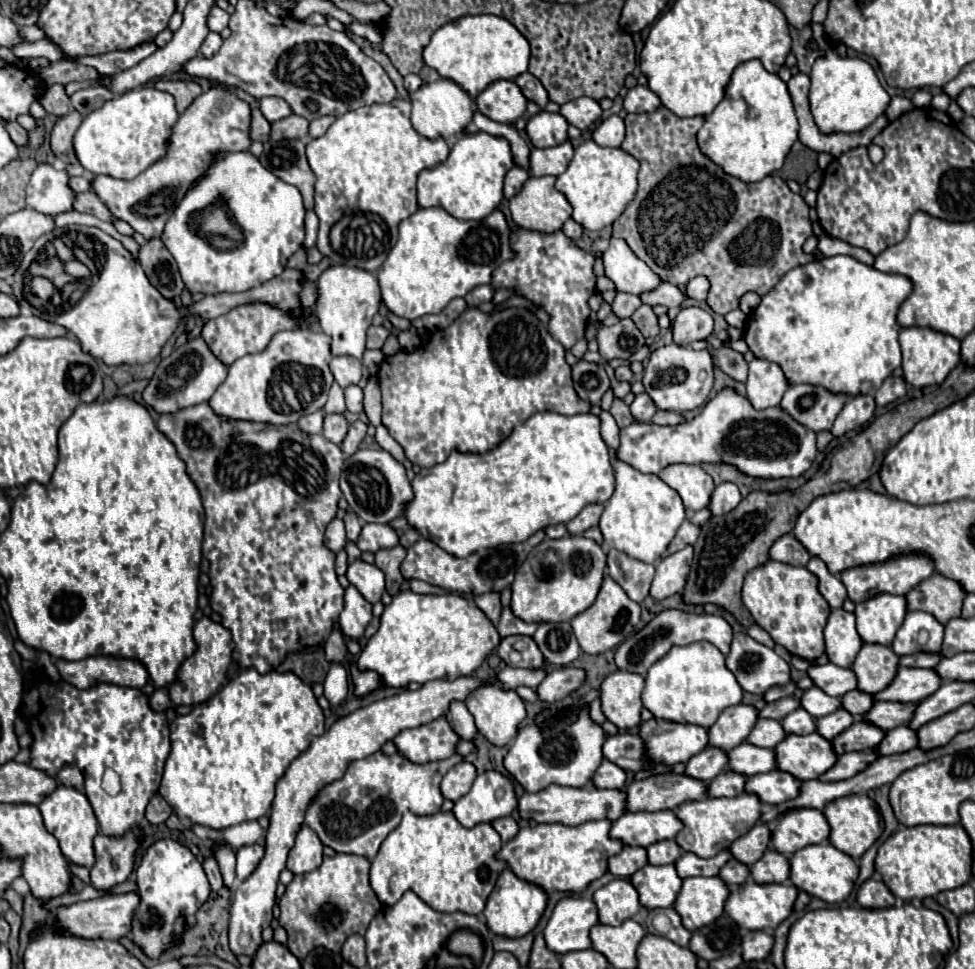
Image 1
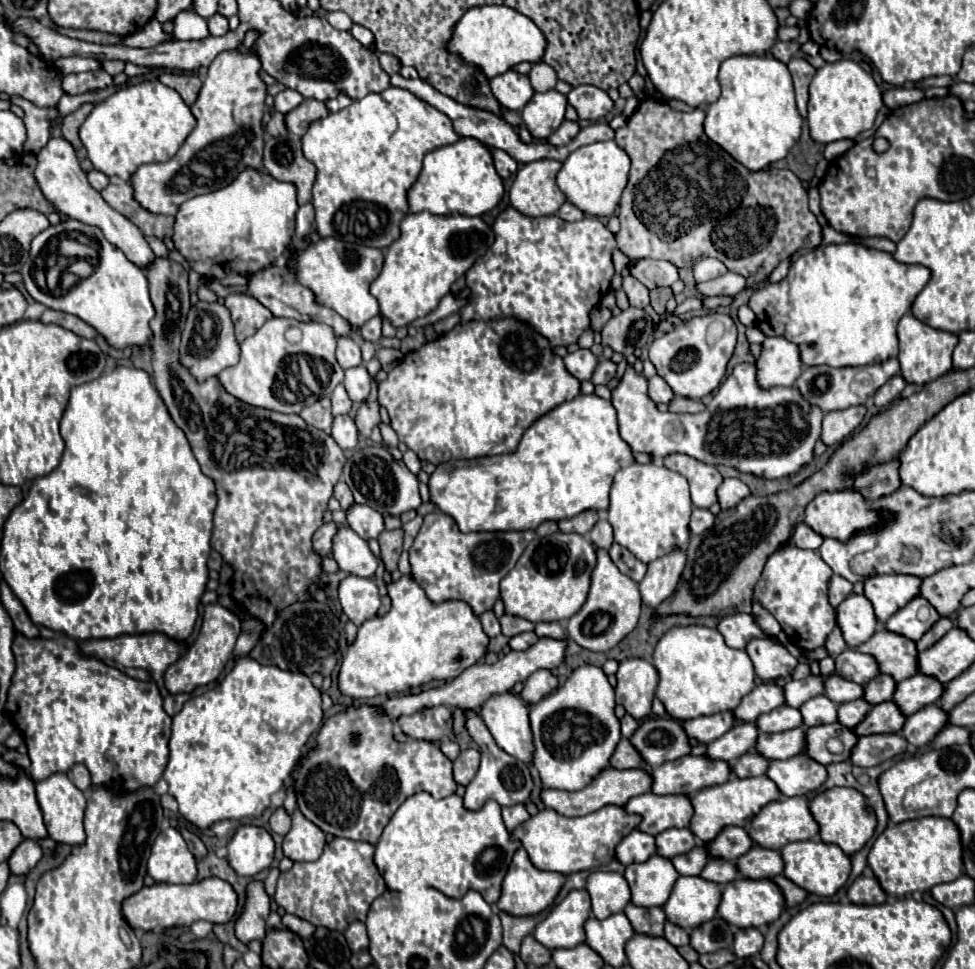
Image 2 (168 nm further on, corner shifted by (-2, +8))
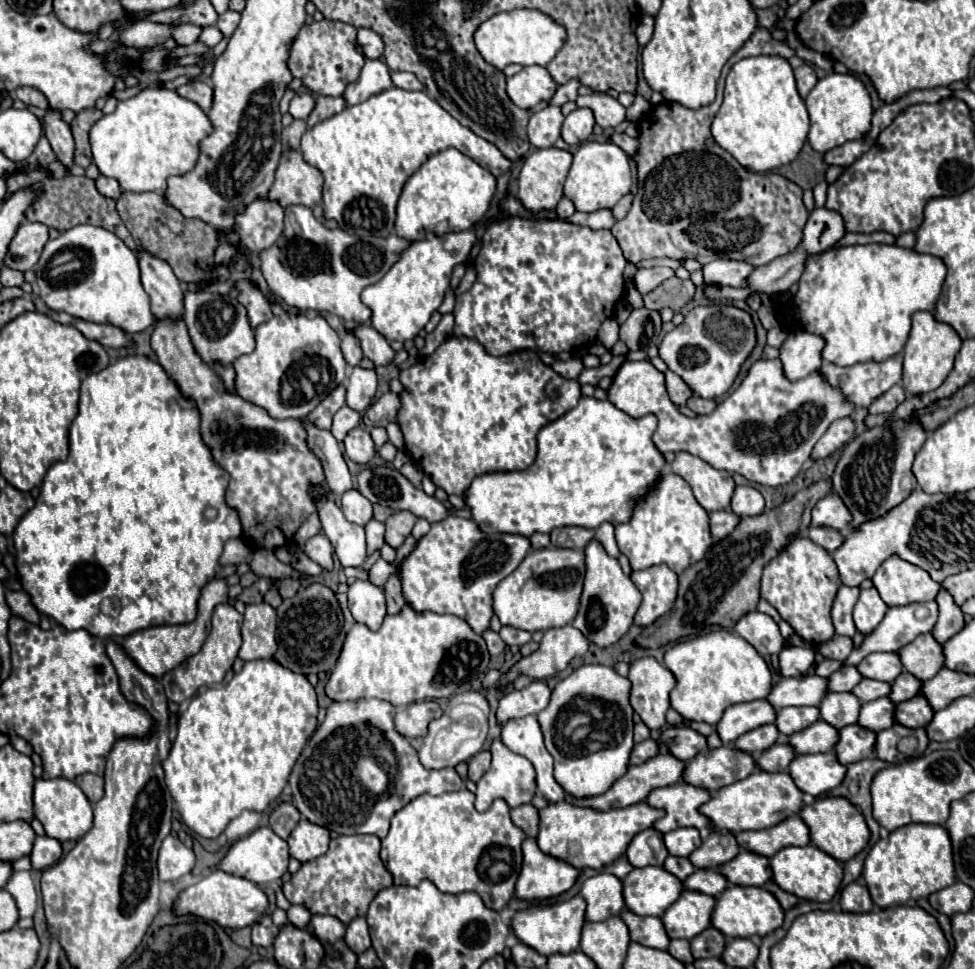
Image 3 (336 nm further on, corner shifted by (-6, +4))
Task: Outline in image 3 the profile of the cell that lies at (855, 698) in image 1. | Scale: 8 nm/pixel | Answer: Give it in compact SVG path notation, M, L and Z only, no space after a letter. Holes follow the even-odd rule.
M902 672L896 682L892 682L892 694L890 694L890 700L894 704L900 704L900 702L906 702L910 698L914 698L920 690L922 690L922 680L918 680L916 676L912 676L910 672Z

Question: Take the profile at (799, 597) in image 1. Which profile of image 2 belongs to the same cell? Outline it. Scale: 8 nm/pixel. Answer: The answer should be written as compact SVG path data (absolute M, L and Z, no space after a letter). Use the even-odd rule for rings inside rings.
M784 544L766 562L752 600L766 608L782 626L794 646L802 650L822 648L828 634L836 626L836 610L828 602L828 580L832 570L814 550L800 550L794 544Z

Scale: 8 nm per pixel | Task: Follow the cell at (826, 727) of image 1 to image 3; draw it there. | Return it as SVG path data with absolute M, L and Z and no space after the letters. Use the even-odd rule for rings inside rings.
M888 696L866 702L866 704L862 704L858 724L872 732L892 728L894 726L894 710L896 710L896 704Z

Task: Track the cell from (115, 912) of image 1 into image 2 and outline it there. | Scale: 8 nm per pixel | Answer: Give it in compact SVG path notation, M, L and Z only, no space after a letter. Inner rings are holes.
M206 878L200 882L188 884L154 884L144 886L140 892L128 896L122 902L122 916L134 930L168 930L180 926L192 926L198 920L206 920L212 924L224 924L236 914L236 892L232 886L220 878Z

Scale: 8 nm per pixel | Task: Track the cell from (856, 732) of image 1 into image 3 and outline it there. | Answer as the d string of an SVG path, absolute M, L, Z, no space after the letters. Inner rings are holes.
M922 694L896 706L896 722L902 726L908 726L908 728L928 726L932 716L934 716L934 710Z

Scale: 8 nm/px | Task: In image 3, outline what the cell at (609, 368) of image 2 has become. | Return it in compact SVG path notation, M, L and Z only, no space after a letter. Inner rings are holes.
M600 366L600 368L584 368L582 374L578 376L578 382L580 384L592 384L592 386L598 386L600 378L606 376L606 366Z

